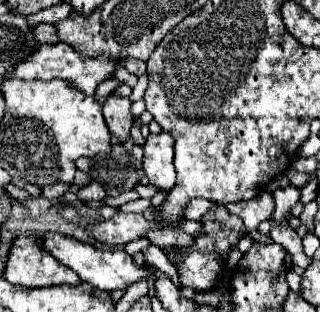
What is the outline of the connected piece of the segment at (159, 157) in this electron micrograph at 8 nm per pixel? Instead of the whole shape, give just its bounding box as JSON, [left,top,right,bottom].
[142,132,176,190]

